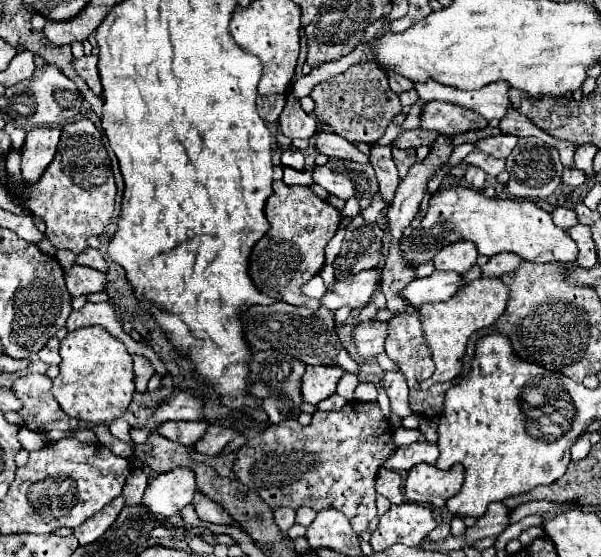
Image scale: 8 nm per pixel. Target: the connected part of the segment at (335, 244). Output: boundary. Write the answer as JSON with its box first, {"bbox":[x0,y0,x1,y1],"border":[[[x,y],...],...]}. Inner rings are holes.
{"bbox":[325,217,351,264],"border":[[[345,217],[341,221],[340,226],[334,235],[334,237],[328,242],[325,248],[325,263],[326,264],[333,264],[336,256],[340,254],[340,250],[342,247],[342,242],[345,237],[345,228],[347,228],[348,224],[350,223],[351,218]]]}

